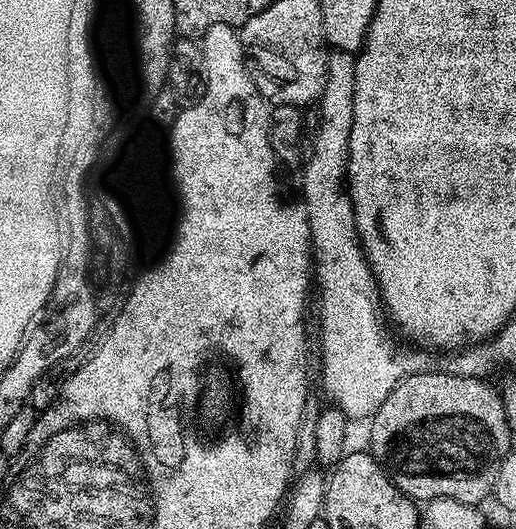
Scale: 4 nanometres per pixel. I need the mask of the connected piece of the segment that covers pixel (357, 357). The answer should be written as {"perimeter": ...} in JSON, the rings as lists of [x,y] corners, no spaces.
{"perimeter":[[[333,50],[328,56],[326,85],[318,100],[320,120],[304,167],[302,209],[308,214],[314,291],[320,294],[320,383],[331,406],[337,407],[349,420],[368,421],[407,375],[429,370],[430,363],[423,350],[407,351],[392,340],[393,332],[386,326],[372,266],[356,235],[352,199],[346,190],[348,138],[354,121],[355,68],[351,51]]]}

